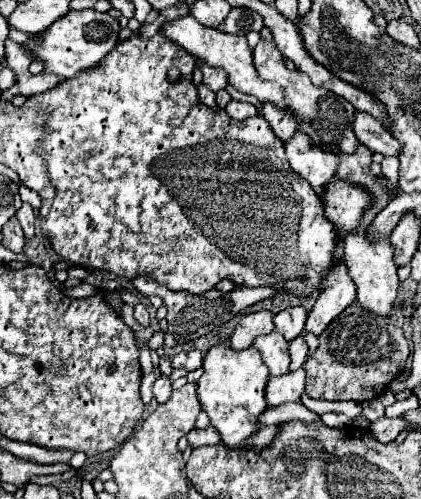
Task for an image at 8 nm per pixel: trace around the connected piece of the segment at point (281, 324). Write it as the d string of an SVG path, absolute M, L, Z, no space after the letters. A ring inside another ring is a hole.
M289 307L289 309L283 309L273 319L275 321L275 331L279 331L287 341L293 341L303 331L305 319L307 319L305 307Z

